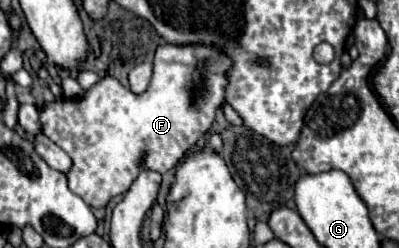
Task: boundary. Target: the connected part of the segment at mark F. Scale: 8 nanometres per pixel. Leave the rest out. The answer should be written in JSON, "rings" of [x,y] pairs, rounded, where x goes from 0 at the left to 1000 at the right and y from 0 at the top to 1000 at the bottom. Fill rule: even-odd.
{"rings":[[[401,177],[386,226],[386,298],[361,379],[336,387],[291,315],[256,315],[251,339],[231,347],[211,395],[115,411],[100,435],[100,492],[110,540],[145,581],[170,629],[180,629],[180,685],[170,694],[170,750],[221,831],[261,839],[276,798],[321,774],[331,726],[356,677],[386,694],[421,694],[436,677],[526,524],[541,444],[561,419],[561,355],[571,347],[571,274],[581,242],[551,194],[521,194],[516,177]]]}

